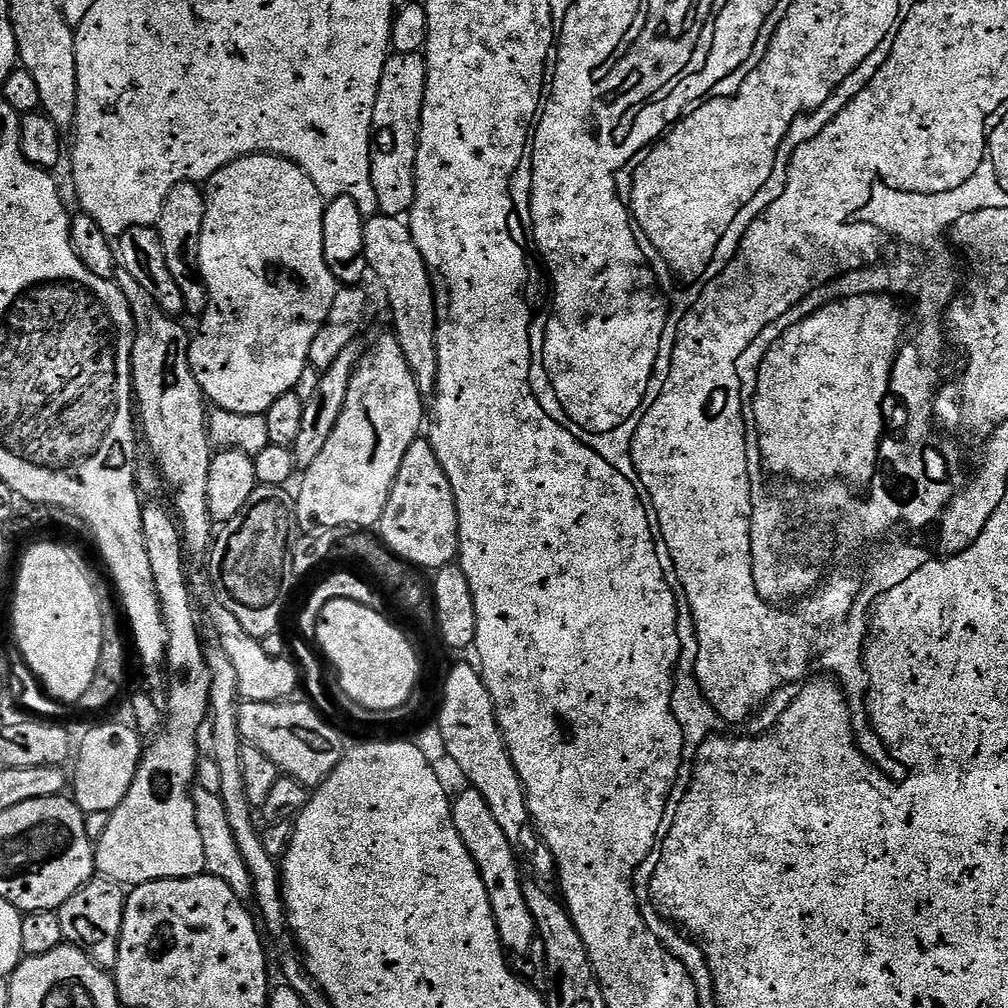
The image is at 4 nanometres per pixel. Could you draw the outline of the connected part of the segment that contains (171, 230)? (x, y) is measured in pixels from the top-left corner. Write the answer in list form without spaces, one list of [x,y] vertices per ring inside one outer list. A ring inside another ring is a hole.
[[[179,184],[168,195],[164,210],[160,215],[160,237],[162,250],[166,250],[166,266],[170,266],[170,274],[174,274],[174,282],[178,282],[178,290],[184,299],[184,312],[199,317],[208,304],[208,291],[200,278],[200,239],[202,226],[206,222],[206,192],[199,184]]]

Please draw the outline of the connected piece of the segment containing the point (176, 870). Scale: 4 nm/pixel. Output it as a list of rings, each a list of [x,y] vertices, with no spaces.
[[[139,765],[126,798],[122,798],[122,802],[107,817],[108,825],[105,826],[100,840],[98,836],[95,841],[95,871],[101,877],[121,886],[205,875],[206,850],[202,850],[202,834],[198,834],[198,822],[192,801],[196,778],[198,768],[144,768]]]

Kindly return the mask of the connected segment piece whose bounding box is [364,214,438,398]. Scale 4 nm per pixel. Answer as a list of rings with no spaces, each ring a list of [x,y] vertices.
[[[377,214],[364,221],[366,234],[366,258],[371,275],[380,279],[388,308],[392,311],[394,335],[406,354],[410,374],[418,382],[421,396],[436,395],[438,382],[438,350],[436,349],[436,294],[434,277],[429,272],[418,246],[414,246],[412,231],[403,219]]]

